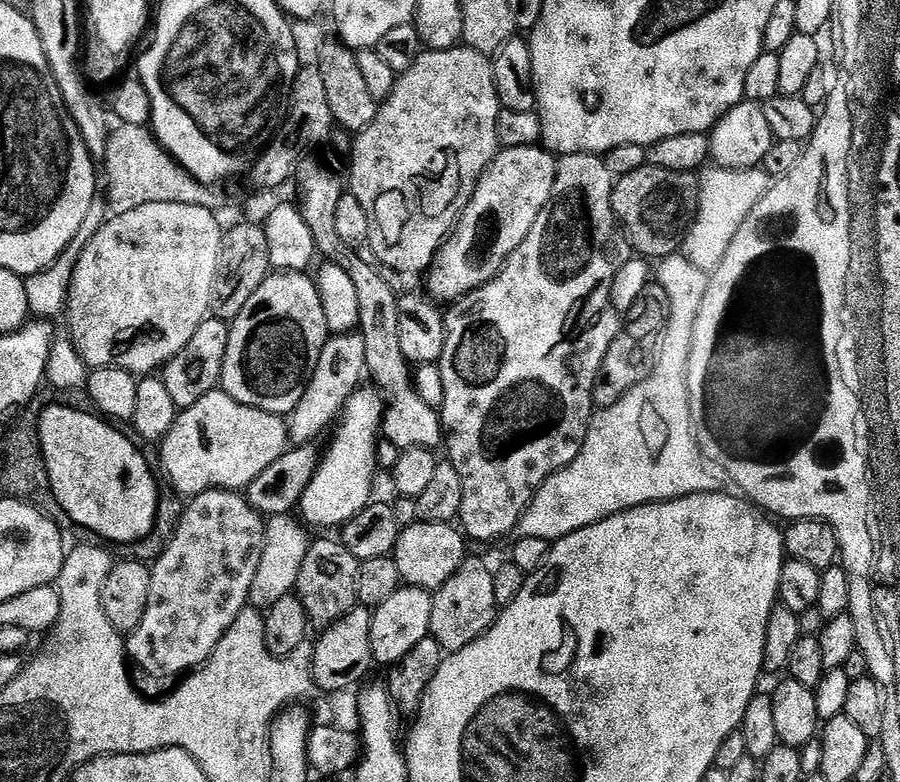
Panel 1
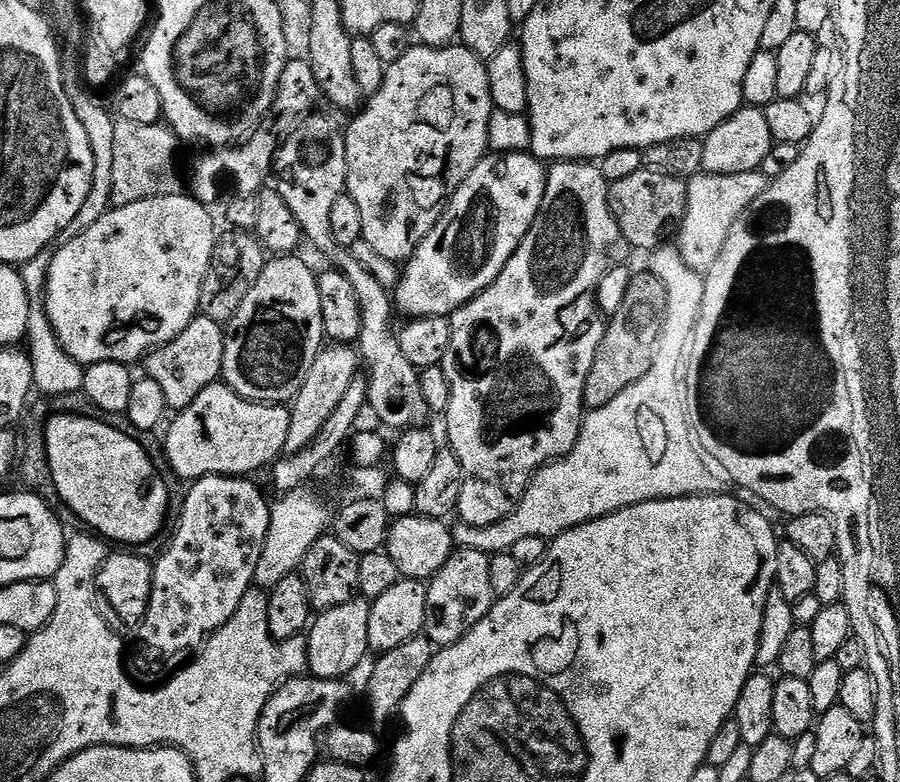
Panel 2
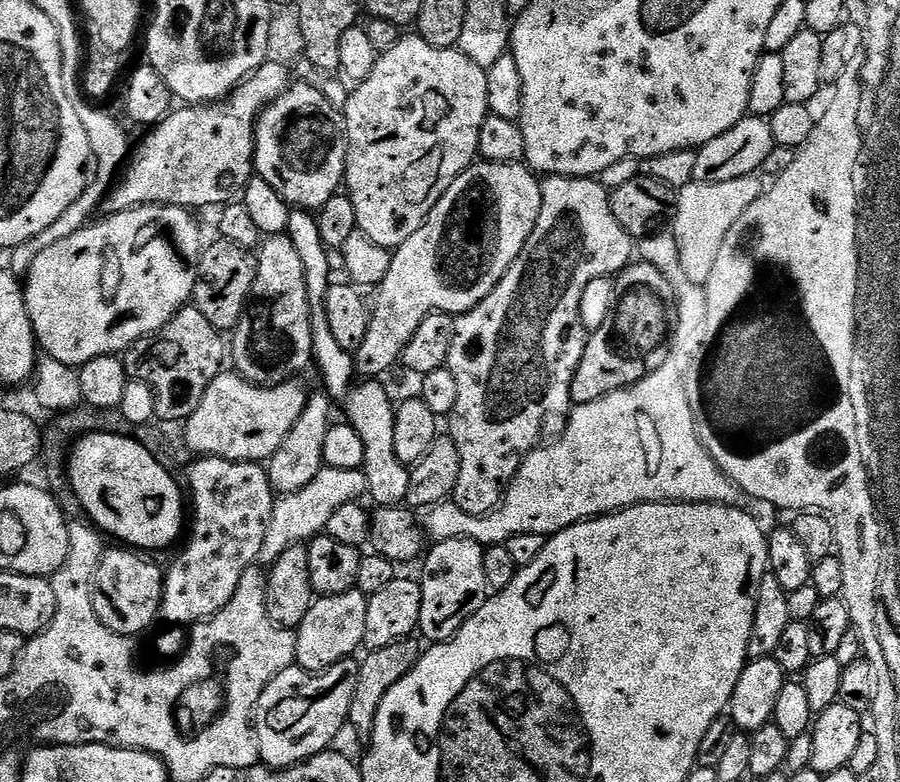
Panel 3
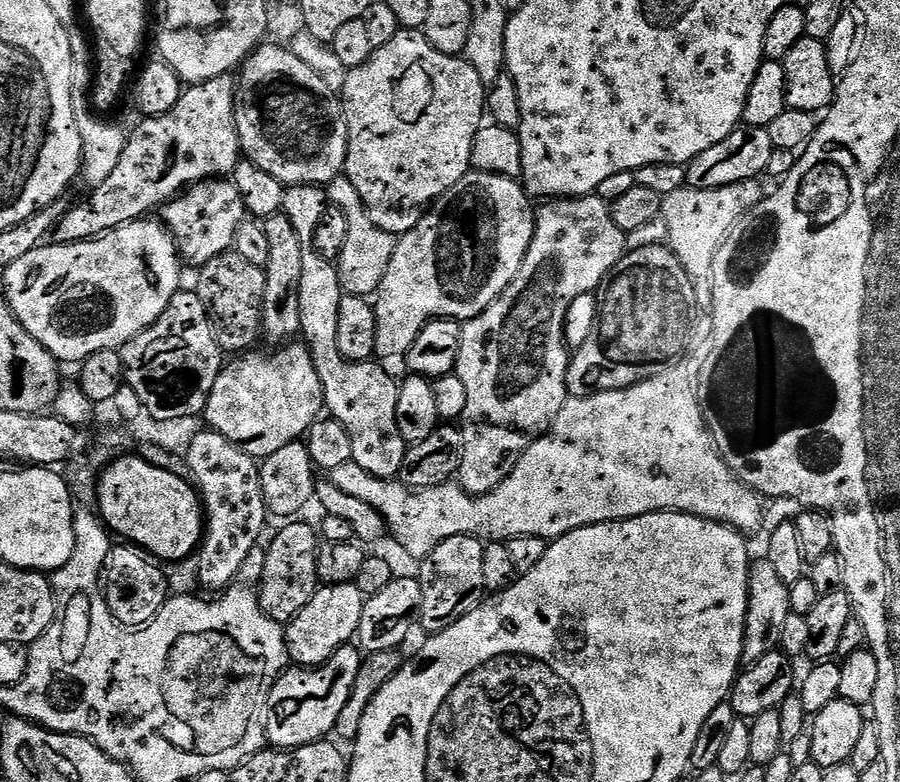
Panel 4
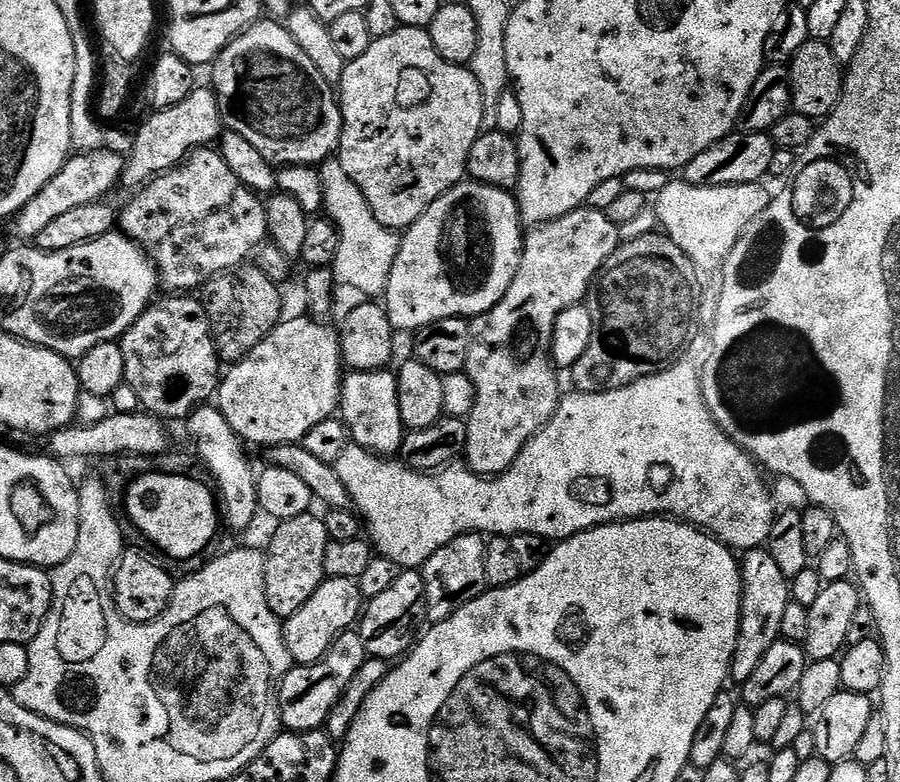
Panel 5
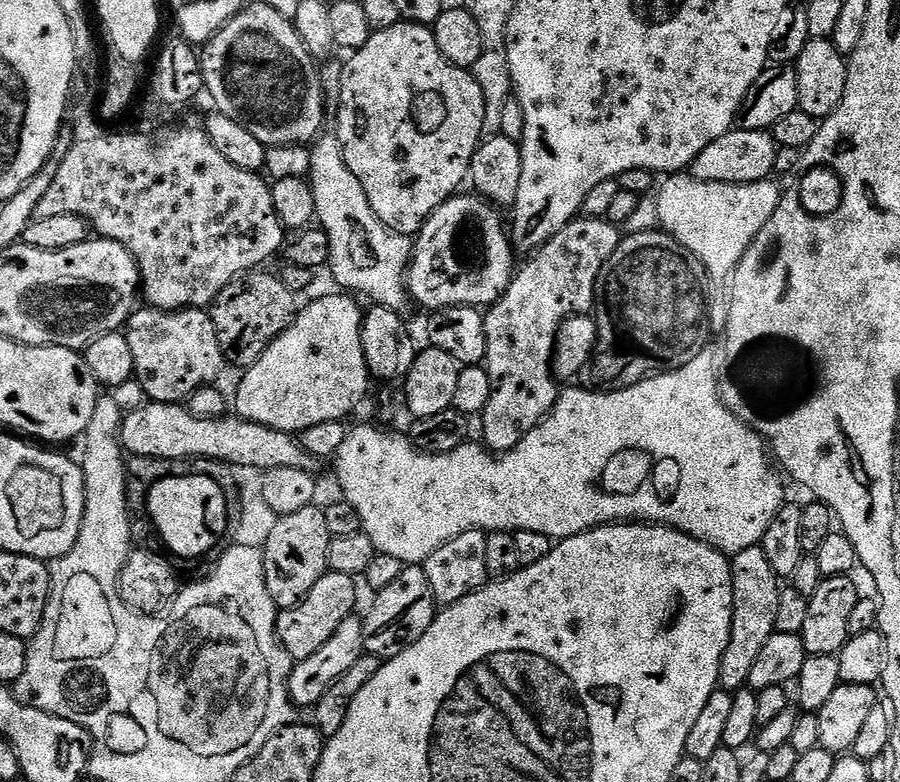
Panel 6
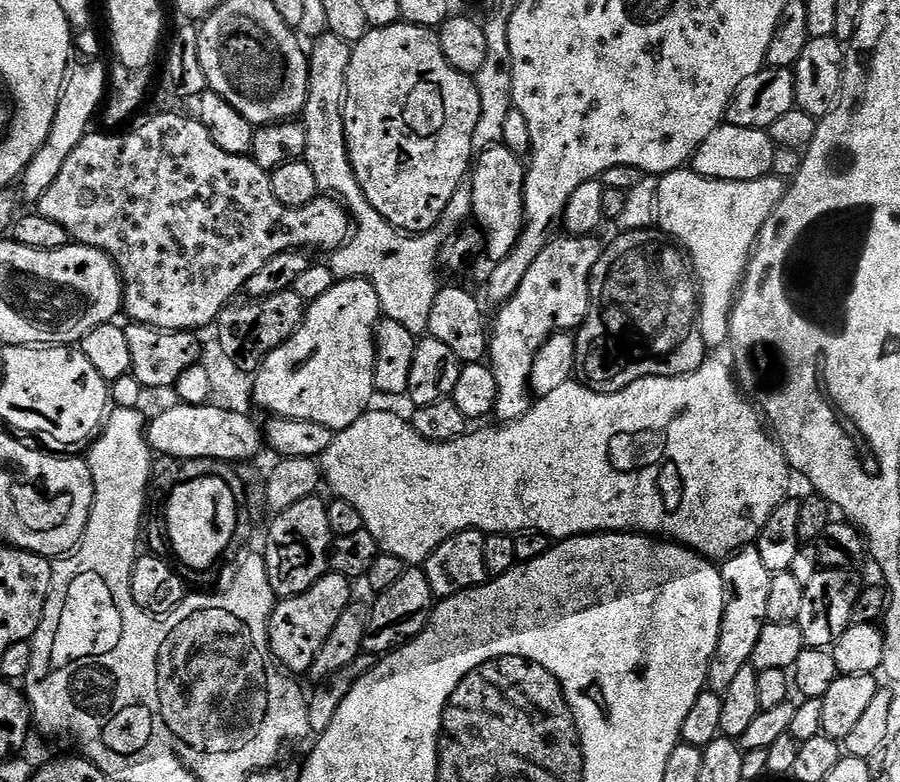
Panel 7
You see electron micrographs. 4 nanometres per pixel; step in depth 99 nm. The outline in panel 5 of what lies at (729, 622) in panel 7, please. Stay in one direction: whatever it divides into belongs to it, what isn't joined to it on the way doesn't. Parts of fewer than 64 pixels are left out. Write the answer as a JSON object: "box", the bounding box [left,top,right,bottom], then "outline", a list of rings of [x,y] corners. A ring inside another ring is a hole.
{"box":[730,548,791,686],"outline":[[[752,548],[743,553],[740,558],[740,624],[738,642],[732,655],[732,671],[730,673],[731,683],[742,686],[754,674],[755,667],[762,660],[762,654],[779,639],[783,615],[786,606],[791,602],[790,580],[782,574],[780,567],[768,550],[763,548]]]}

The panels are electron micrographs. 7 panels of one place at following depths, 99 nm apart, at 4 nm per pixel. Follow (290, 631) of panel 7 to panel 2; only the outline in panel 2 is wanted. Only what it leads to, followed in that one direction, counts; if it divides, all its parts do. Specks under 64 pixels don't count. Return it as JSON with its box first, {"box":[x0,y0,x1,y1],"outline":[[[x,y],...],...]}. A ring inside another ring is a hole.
{"box":[306,598,371,680],"outline":[[[355,598],[332,609],[321,611],[311,621],[306,633],[308,641],[308,672],[317,680],[343,680],[350,676],[350,672],[364,660],[364,655],[369,655],[368,639],[370,638],[370,610],[371,603],[363,598]]]}

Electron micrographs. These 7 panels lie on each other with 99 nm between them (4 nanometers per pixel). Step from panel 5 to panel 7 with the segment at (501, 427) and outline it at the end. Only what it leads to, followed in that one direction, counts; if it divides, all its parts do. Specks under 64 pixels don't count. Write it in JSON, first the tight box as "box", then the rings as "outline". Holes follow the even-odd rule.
{"box":[488,234,602,421],"outline":[[[560,234],[549,240],[542,250],[542,254],[538,254],[538,258],[534,258],[534,266],[530,266],[530,270],[526,270],[526,278],[522,278],[516,293],[505,304],[499,305],[497,312],[500,313],[497,314],[496,320],[494,316],[490,324],[490,343],[488,346],[494,382],[498,382],[498,398],[496,399],[494,413],[495,419],[500,419],[497,421],[517,420],[532,409],[534,393],[528,387],[528,383],[530,382],[530,370],[534,366],[534,358],[538,354],[538,350],[542,350],[542,346],[555,332],[579,329],[588,316],[592,271],[602,251],[602,244],[599,244],[596,239],[595,235],[570,236]]]}

